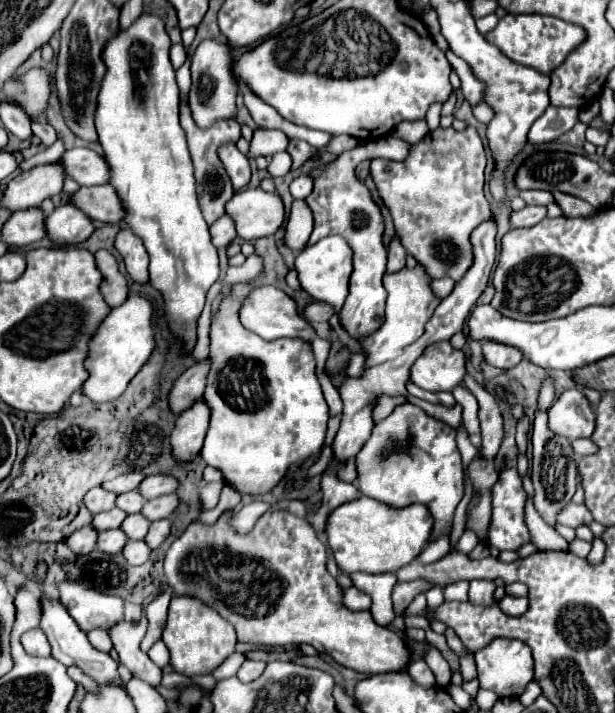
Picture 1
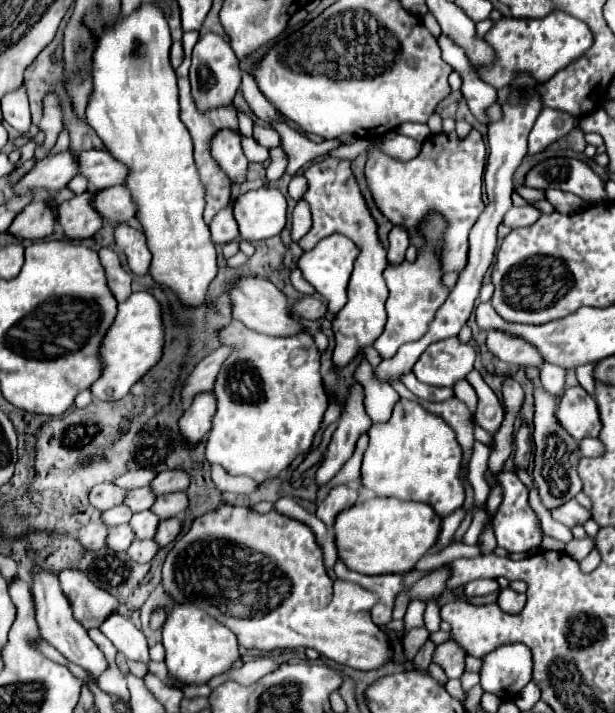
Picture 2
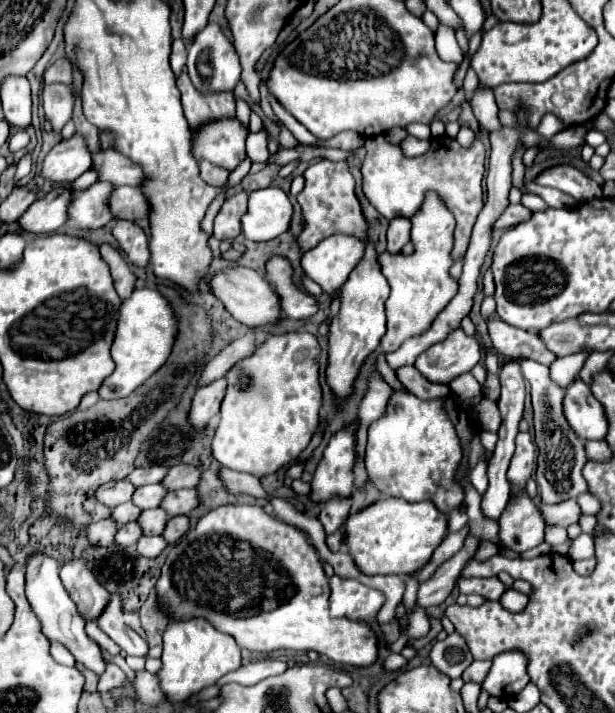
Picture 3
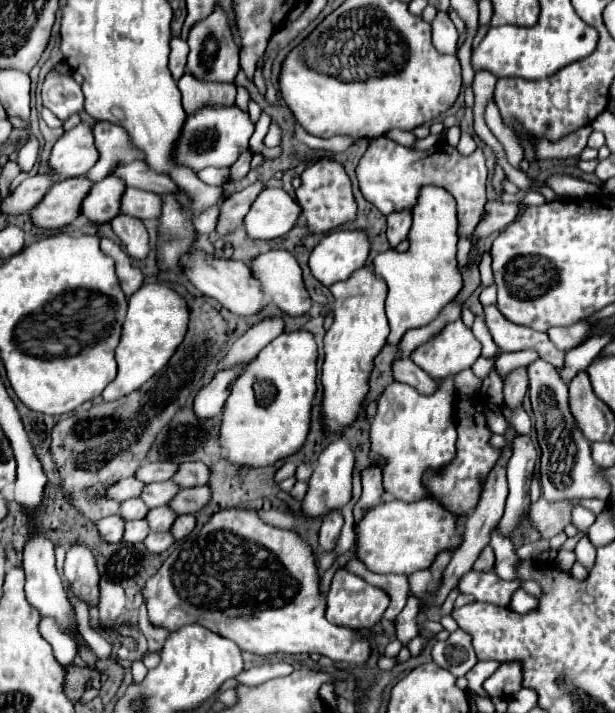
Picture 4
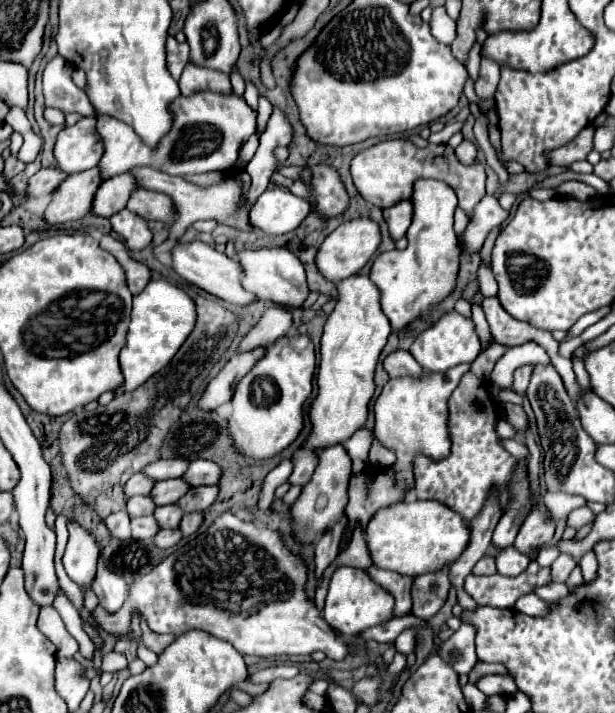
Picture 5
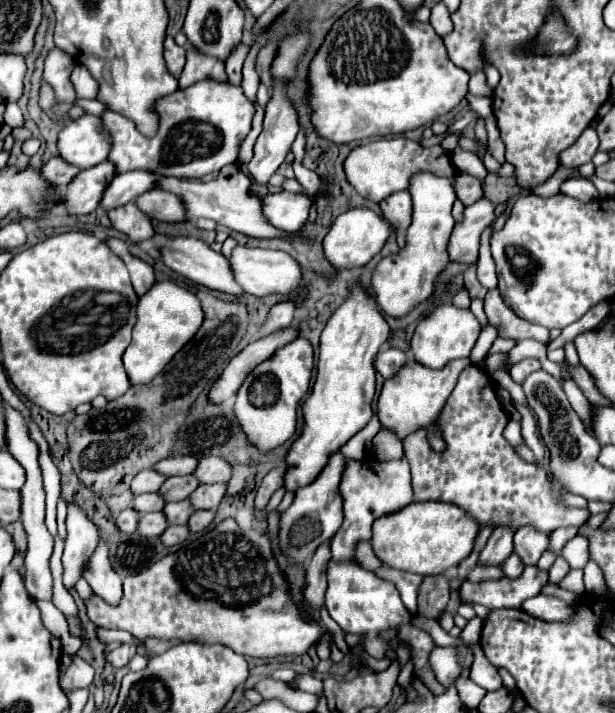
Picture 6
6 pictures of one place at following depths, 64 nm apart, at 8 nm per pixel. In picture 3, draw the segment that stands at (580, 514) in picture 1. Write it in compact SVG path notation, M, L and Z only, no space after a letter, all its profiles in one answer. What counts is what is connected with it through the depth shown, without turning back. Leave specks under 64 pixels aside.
M564 500L558 504L540 504L538 512L542 514L544 522L550 526L564 526L568 528L570 524L576 524L580 518L580 506L576 504L576 500Z

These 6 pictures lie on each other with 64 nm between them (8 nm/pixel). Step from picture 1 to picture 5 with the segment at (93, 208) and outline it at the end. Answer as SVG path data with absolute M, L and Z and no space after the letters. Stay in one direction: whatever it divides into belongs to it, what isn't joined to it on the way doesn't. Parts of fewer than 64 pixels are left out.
M136 190L132 192L128 200L128 208L132 212L138 212L146 220L160 220L166 224L172 224L176 220L176 208L170 196L162 192L152 192L152 190Z

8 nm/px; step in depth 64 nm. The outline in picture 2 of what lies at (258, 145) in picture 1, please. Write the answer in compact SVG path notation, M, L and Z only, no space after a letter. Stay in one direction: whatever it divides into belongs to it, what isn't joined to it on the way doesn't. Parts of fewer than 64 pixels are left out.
M254 124L254 138L262 144L262 146L266 146L266 148L272 148L272 146L280 146L280 136L278 136L278 132L274 130L274 128L266 128L266 126L262 126L262 124Z

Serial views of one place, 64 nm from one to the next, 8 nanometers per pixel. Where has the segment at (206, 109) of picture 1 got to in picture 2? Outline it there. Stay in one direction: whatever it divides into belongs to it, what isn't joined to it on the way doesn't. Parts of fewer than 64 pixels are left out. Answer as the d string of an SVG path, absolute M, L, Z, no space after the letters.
M208 32L198 38L198 42L192 50L190 82L192 82L192 96L200 110L216 108L218 104L230 104L234 100L236 90L240 88L240 76L242 76L240 60L236 58L234 50L222 36Z

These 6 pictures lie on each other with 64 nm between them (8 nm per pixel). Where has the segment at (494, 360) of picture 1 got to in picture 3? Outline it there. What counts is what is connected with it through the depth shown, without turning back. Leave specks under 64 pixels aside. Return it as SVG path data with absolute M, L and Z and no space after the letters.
M498 316L488 320L488 334L494 350L504 358L530 358L542 364L552 364L556 360L556 354L546 348L538 332L510 326Z

